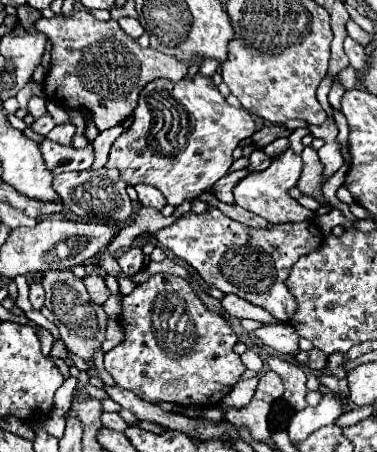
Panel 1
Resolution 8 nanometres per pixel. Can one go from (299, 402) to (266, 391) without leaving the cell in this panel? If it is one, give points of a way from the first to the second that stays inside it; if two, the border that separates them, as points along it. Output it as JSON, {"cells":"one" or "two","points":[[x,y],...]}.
{"cells":"two","points":[[270,371],[276,372],[276,374],[282,379],[282,382],[284,383],[284,395],[281,398]]}

